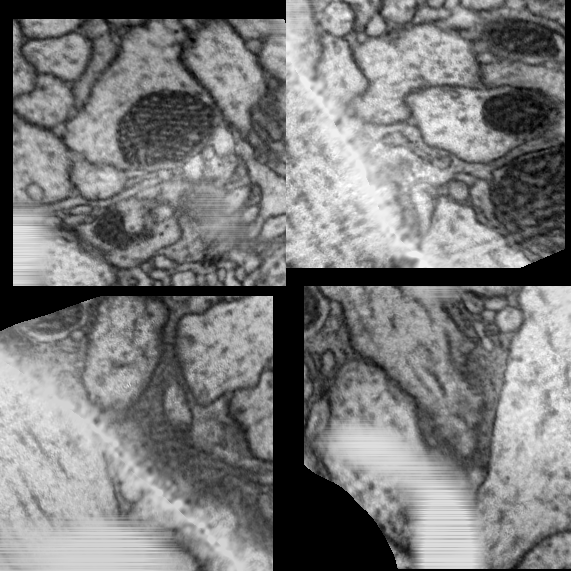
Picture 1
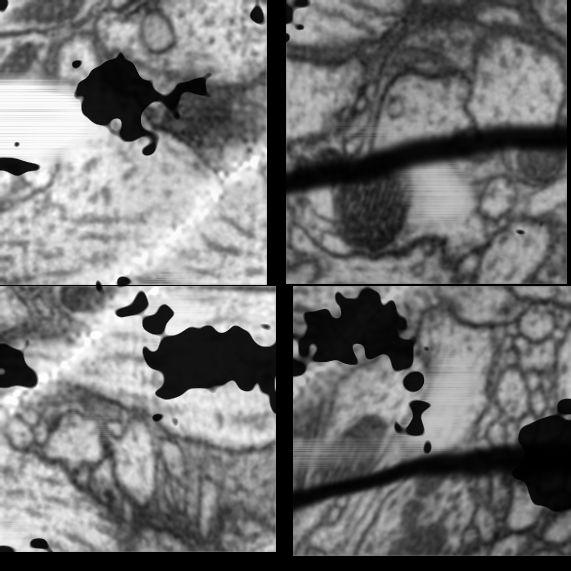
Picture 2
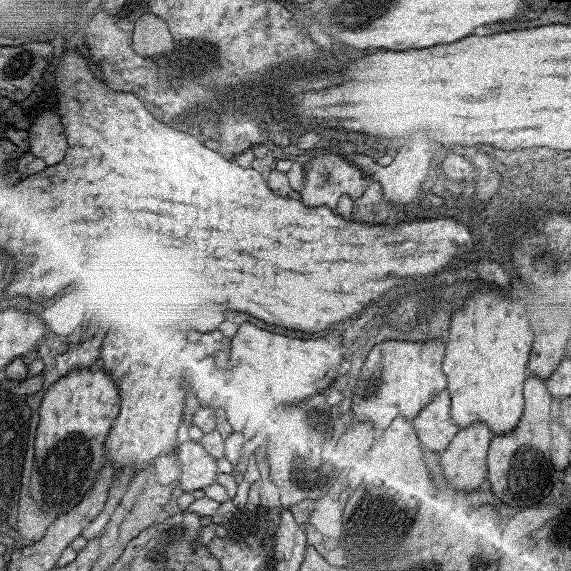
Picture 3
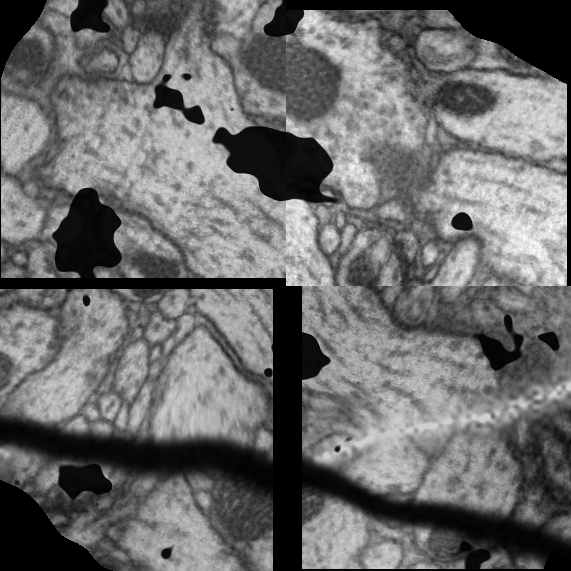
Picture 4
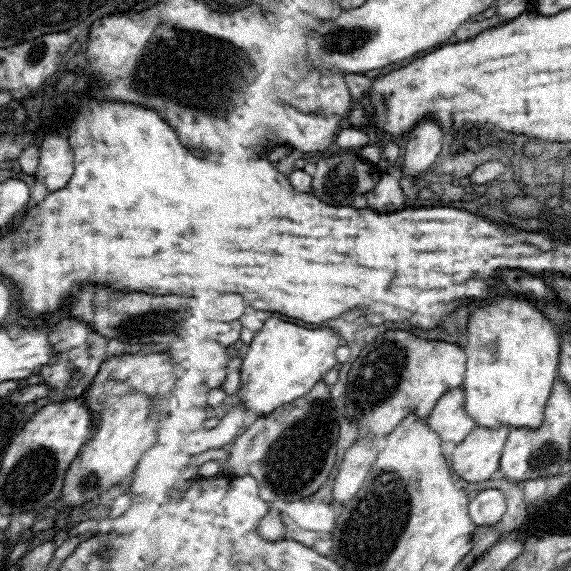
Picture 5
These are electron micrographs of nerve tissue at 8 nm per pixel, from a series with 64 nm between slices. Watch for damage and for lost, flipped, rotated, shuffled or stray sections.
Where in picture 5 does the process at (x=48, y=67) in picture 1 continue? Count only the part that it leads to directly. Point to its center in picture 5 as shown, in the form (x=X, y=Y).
(x=479, y=456)

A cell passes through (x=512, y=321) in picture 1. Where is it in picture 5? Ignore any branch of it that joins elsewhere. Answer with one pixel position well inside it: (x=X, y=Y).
(x=301, y=181)

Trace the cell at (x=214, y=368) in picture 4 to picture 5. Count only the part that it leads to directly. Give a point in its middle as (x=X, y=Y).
(x=282, y=359)

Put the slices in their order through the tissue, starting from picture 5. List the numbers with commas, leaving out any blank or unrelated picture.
5, 4, 3, 2, 1

